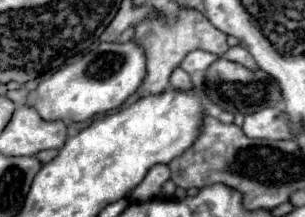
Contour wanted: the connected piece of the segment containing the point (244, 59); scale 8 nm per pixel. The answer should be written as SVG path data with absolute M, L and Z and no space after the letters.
M242 46L230 48L224 56L226 56L228 60L232 60L232 62L238 62L238 64L250 68L250 70L256 70L256 68L258 68L258 66L256 66L256 60L254 60L254 58L250 56L250 52L248 52L246 48L242 48Z

